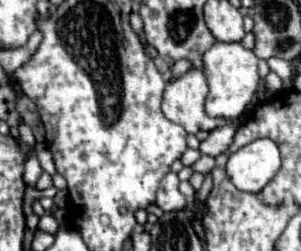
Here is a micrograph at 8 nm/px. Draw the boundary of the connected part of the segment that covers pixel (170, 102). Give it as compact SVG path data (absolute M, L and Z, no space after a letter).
M190 68L176 80L168 80L162 96L164 116L180 124L186 132L196 134L198 130L214 130L228 120L212 120L204 112L204 100L208 94L206 76L200 68Z

